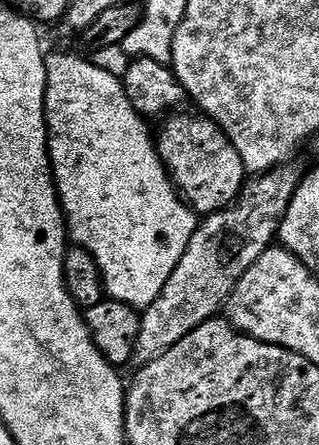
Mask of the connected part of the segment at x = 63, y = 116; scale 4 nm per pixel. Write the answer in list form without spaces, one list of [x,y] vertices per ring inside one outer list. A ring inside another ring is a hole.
[[[106,46],[106,50],[92,52],[92,64],[88,60],[83,60],[80,56],[71,56],[68,52],[51,52],[49,51],[44,58],[46,66],[46,98],[44,99],[44,117],[48,127],[48,156],[52,160],[52,178],[56,181],[56,192],[60,196],[60,205],[64,211],[64,222],[66,225],[67,235],[71,243],[77,248],[84,248],[94,258],[98,264],[98,270],[102,274],[105,293],[111,299],[122,302],[126,306],[137,310],[143,310],[162,294],[162,286],[174,274],[174,266],[186,254],[186,246],[190,246],[190,238],[194,234],[198,223],[197,213],[188,207],[182,199],[173,184],[171,176],[164,169],[164,164],[160,160],[160,155],[156,152],[156,141],[153,133],[148,133],[149,121],[145,117],[138,115],[130,98],[126,98],[126,90],[121,78],[126,74],[130,58],[125,54],[121,46]]]

